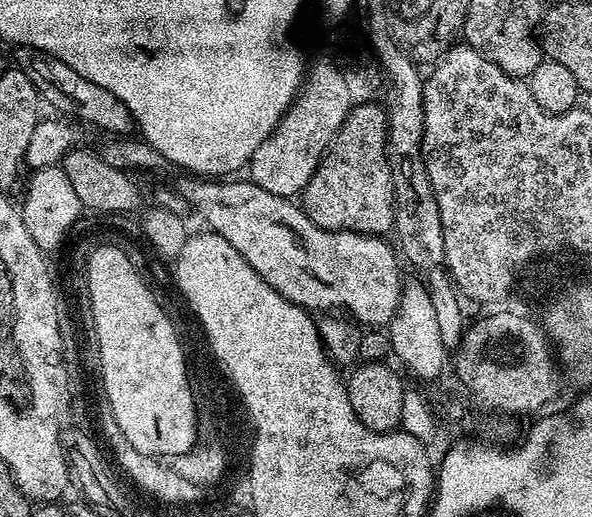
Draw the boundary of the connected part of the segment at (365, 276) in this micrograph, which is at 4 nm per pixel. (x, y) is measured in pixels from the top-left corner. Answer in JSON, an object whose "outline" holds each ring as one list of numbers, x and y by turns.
{"outline":[[180,174,174,189,185,196,193,213,200,215,211,231,226,238,282,298,312,314,339,310,364,326,389,323,401,299,401,261,397,249,388,245,384,236,319,228,299,203,270,194,248,178,236,179,240,178,219,180]]}

